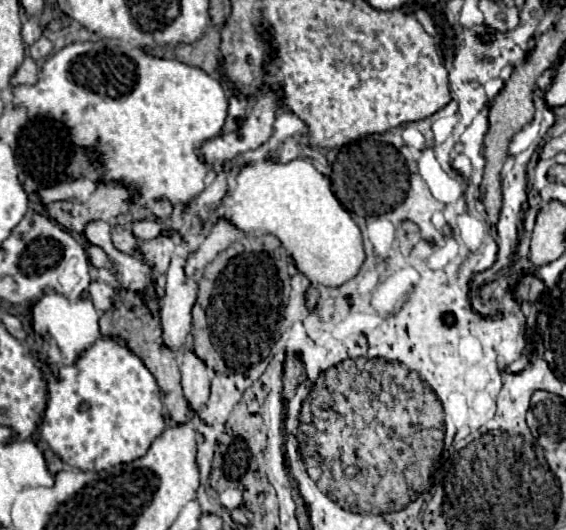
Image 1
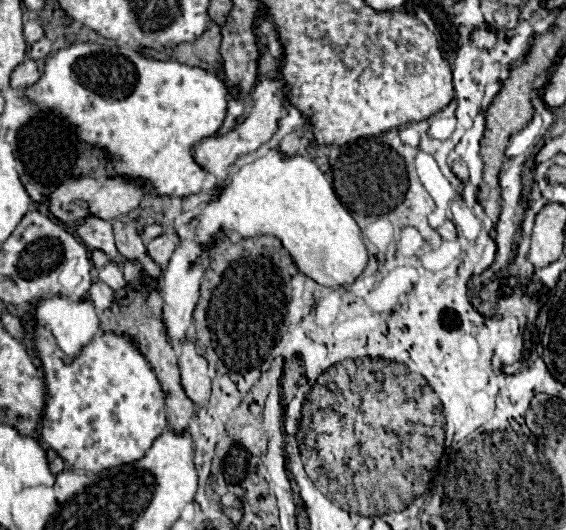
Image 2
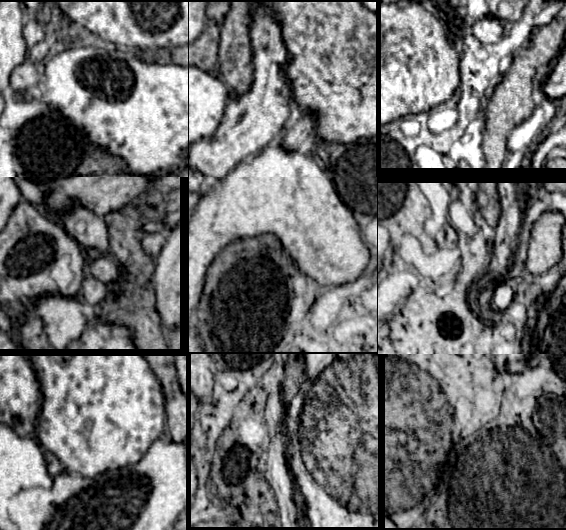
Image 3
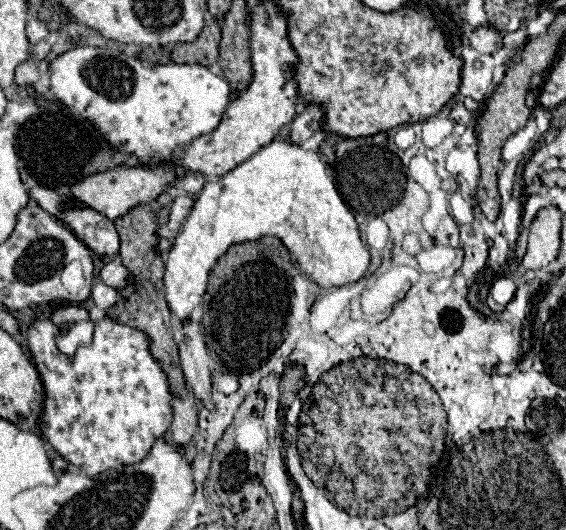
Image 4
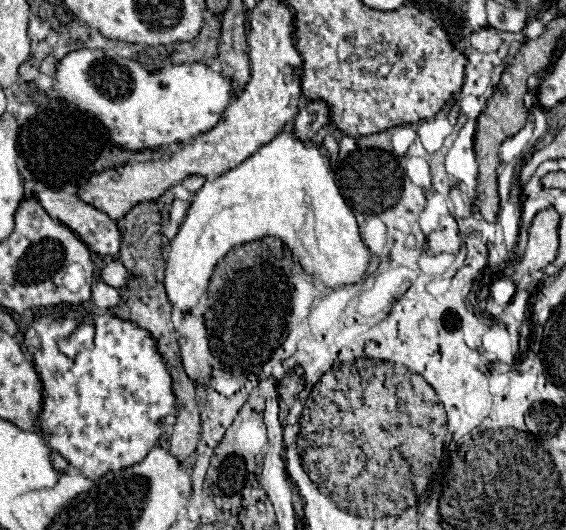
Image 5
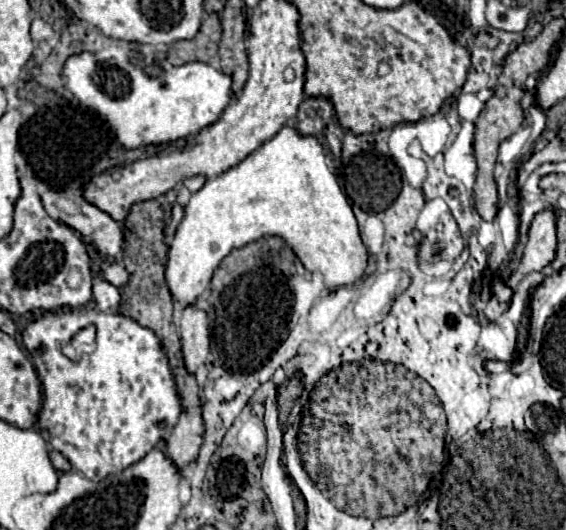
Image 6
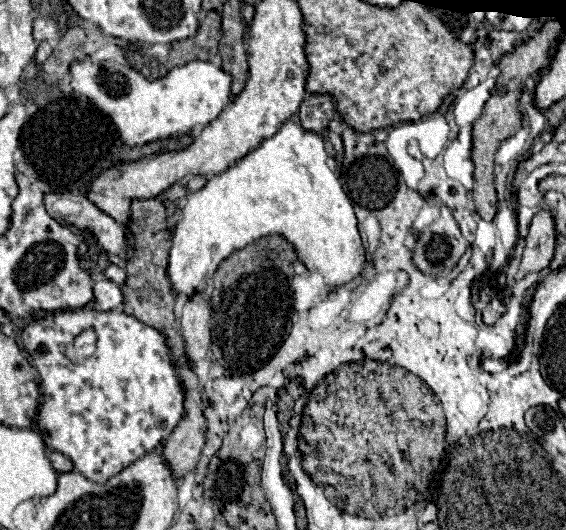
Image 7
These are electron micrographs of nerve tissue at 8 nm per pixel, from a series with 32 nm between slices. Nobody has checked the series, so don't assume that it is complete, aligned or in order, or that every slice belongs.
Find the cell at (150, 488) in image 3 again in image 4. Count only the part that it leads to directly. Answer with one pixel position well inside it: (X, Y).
(85, 524)

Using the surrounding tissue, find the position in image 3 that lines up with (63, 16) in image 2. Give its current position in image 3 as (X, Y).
(61, 18)

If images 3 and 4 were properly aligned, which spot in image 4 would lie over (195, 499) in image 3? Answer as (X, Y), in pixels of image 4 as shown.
(194, 503)

